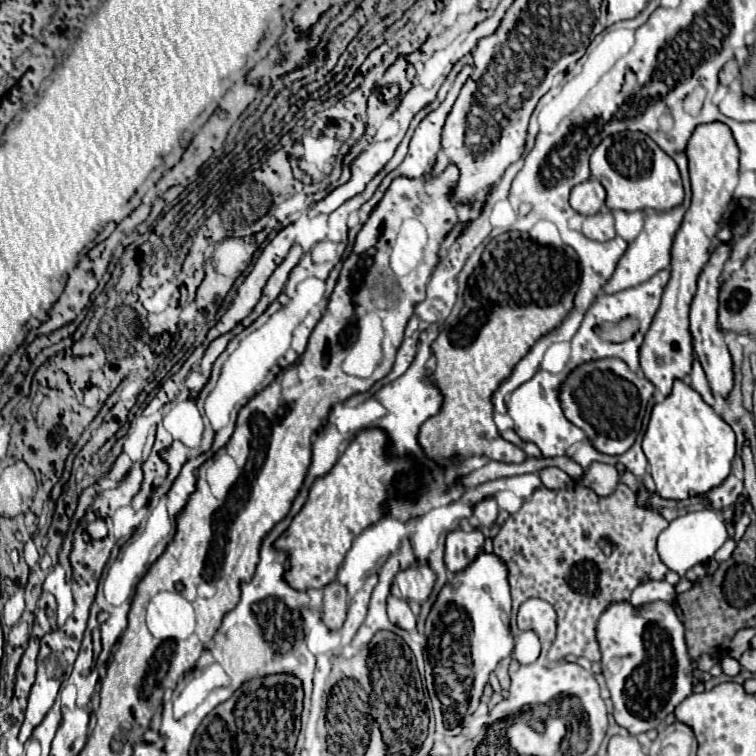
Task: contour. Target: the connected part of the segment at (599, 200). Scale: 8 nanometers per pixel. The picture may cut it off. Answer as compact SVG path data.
M588 178L586 182L574 186L574 190L570 192L570 206L576 212L588 216L588 214L596 214L604 206L604 198L606 198L604 186L598 180Z

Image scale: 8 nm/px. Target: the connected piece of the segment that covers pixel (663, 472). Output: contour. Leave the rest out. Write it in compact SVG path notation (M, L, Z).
M678 380L670 396L652 408L642 450L652 468L656 492L668 500L686 500L706 494L728 478L736 456L736 434L690 384Z

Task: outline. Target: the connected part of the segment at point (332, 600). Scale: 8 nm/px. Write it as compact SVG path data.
M330 582L324 586L324 602L322 602L322 622L328 630L336 632L342 628L348 610L346 588L340 582Z

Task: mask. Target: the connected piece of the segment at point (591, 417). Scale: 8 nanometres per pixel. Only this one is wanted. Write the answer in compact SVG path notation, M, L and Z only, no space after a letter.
M600 358L574 368L560 386L558 400L566 418L590 438L592 446L602 454L624 454L642 430L646 404L654 394L654 386L644 376L632 372L620 358Z

